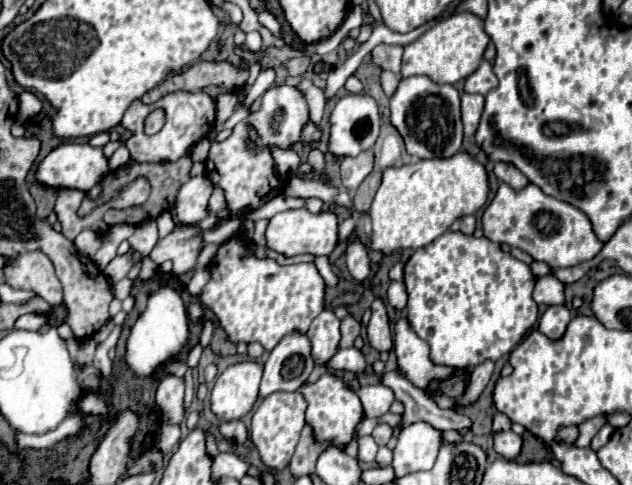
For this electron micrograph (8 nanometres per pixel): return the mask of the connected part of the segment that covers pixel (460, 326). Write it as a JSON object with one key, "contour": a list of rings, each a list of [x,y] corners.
{"contour":[[[446,230],[434,242],[418,248],[404,266],[404,284],[408,292],[406,316],[414,332],[430,344],[430,358],[446,366],[478,366],[484,360],[498,360],[508,354],[534,326],[538,306],[532,300],[532,272],[528,264],[516,260],[500,250],[500,244],[488,238],[466,236],[462,232]]]}

